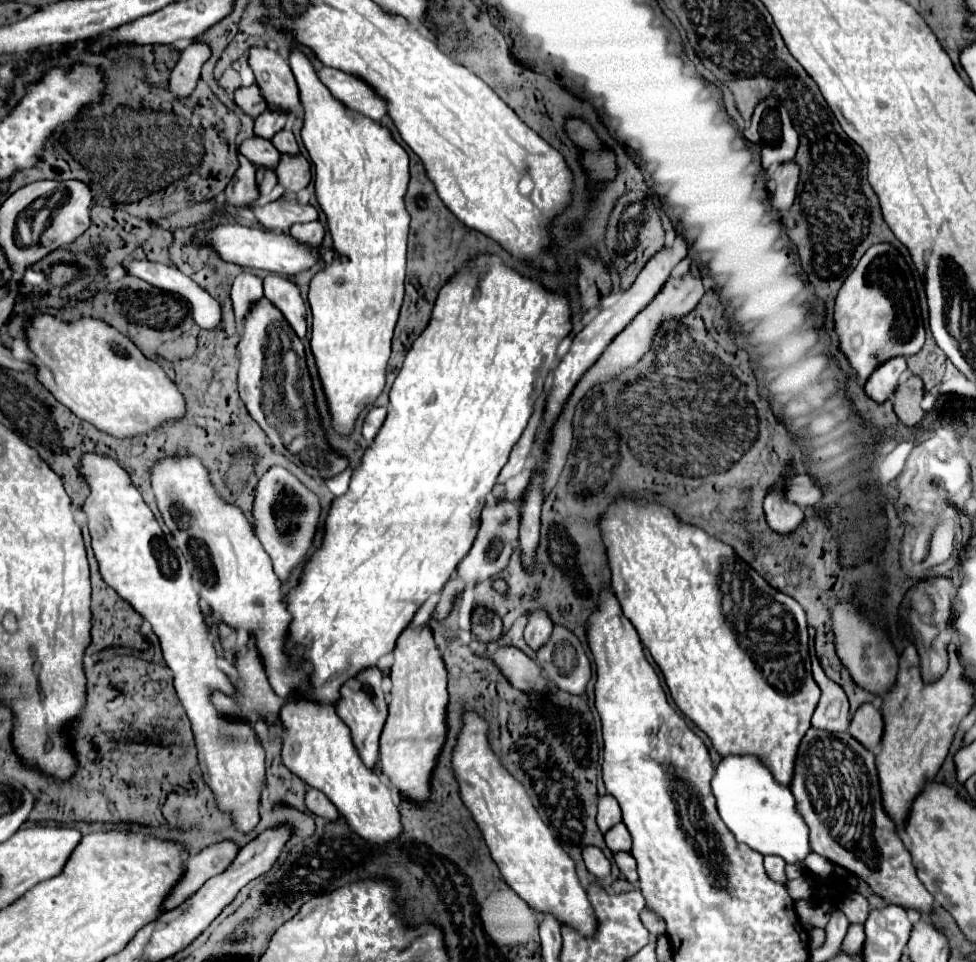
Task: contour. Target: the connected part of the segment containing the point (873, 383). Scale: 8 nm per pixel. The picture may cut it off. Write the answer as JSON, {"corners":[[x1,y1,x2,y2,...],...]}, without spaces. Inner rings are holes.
{"corners":[[893,358,891,362,885,362,883,366,879,366,871,374,871,378,869,378,867,386,865,386,867,396,871,400,875,400,877,404,887,402,895,394,895,390,899,386,899,380,905,374,905,370,907,370,905,358]]}

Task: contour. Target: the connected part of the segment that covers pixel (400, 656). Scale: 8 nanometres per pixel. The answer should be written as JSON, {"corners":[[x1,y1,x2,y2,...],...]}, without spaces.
{"corners":[[409,624,399,636,393,656,391,704,381,732,379,750,381,768,401,794,411,800,427,800,437,754,445,742,445,706,449,700,447,668,427,624]]}

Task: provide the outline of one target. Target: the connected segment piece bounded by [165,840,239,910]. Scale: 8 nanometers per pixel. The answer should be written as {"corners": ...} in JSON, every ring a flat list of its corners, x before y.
{"corners":[[221,840,203,848,199,854,193,854,187,862,183,880,175,886,175,890,171,890,171,896,165,902,165,910,177,908,191,894,195,894,205,880,209,880,215,874,221,874,235,860,237,852,239,846,233,840]]}

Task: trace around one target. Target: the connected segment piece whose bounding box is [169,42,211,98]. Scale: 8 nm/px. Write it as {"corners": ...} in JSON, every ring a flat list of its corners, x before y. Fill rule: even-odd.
{"corners":[[191,42,183,50,181,60,169,78,169,90,171,90,171,94,175,94,175,98,191,96,191,92,195,90,195,86,199,82,201,66,209,56,211,56,209,46,201,44,201,42]]}

